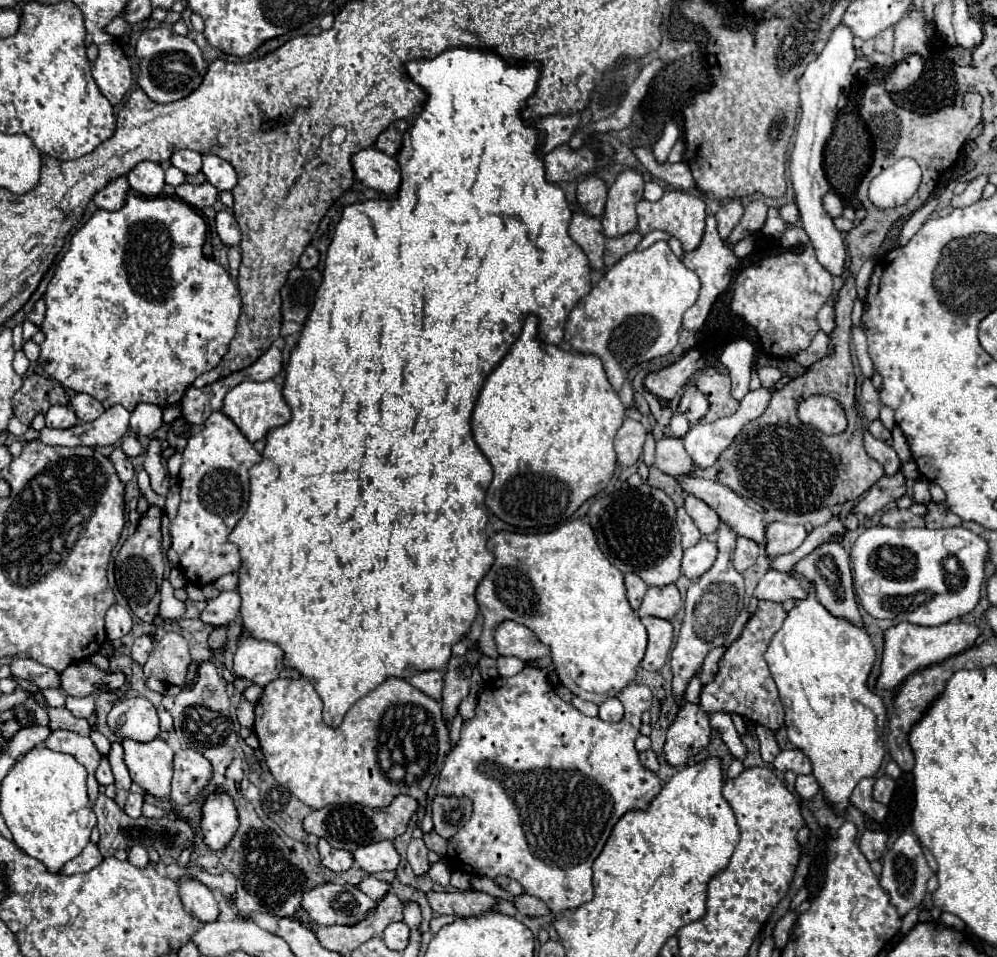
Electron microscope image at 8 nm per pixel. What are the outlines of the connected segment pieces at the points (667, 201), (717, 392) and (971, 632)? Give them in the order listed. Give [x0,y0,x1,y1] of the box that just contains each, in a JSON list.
[[637,191,705,251],[697,367,739,423],[877,621,979,689]]

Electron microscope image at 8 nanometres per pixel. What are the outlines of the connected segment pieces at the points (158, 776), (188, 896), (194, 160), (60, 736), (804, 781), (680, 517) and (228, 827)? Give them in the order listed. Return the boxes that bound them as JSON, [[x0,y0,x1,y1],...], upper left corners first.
[[123,739,173,801],[179,877,219,921],[169,149,201,175],[45,731,101,803],[795,775,819,801],[677,507,701,549],[201,793,237,851]]

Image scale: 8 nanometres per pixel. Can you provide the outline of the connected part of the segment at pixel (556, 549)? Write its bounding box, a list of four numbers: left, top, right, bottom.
[477,519,647,705]

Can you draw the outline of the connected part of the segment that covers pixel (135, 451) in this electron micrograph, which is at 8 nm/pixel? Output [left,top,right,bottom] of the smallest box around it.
[121,435,143,457]

